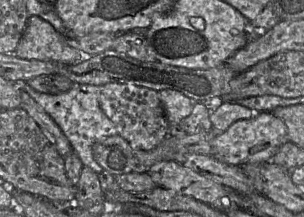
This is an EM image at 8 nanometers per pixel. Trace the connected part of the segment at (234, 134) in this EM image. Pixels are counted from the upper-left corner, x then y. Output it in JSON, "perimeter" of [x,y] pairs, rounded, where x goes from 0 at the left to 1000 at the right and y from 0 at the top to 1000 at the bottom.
{"perimeter":[[[842,516],[829,544],[776,558],[747,599],[717,608],[694,650],[694,719],[766,765],[862,756],[891,742],[938,650],[947,650],[938,567],[898,516]]]}

